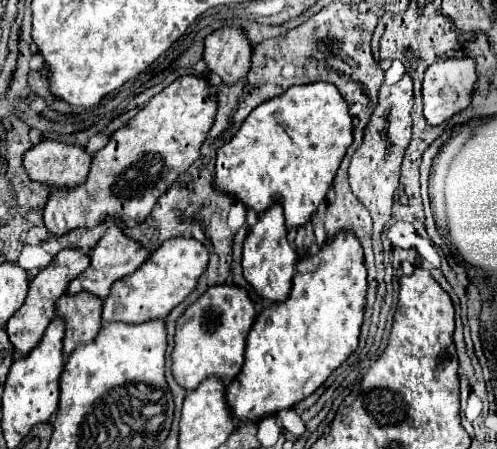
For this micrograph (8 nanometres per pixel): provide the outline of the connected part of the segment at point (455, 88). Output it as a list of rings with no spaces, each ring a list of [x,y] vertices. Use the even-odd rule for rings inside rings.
[[[446,59],[436,61],[424,73],[422,99],[424,99],[424,117],[430,125],[440,125],[452,115],[460,113],[470,105],[470,97],[476,85],[476,63],[474,59]]]

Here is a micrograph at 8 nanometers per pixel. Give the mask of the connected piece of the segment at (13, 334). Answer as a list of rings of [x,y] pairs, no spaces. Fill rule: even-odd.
[[[62,249],[52,259],[52,263],[30,281],[30,291],[26,295],[24,305],[16,311],[16,315],[12,315],[12,319],[8,319],[8,327],[6,327],[10,343],[14,345],[14,351],[18,355],[26,355],[28,351],[32,351],[32,347],[36,347],[36,343],[42,339],[48,323],[54,319],[54,305],[56,305],[58,297],[66,293],[68,283],[72,279],[76,279],[86,267],[88,267],[88,255],[84,255],[80,249]]]

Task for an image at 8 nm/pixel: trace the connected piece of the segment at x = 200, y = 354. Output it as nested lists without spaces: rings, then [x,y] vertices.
[[[224,283],[204,291],[192,305],[186,307],[186,311],[180,315],[176,323],[172,349],[174,381],[186,391],[192,391],[206,377],[218,377],[224,383],[236,379],[244,363],[246,335],[252,329],[254,319],[256,309],[246,289]]]

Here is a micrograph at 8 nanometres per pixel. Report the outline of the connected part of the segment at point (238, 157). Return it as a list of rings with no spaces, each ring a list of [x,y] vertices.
[[[332,83],[296,85],[256,107],[232,141],[218,149],[212,187],[256,213],[278,203],[284,209],[286,227],[302,227],[324,203],[350,145],[352,117],[338,89]]]

